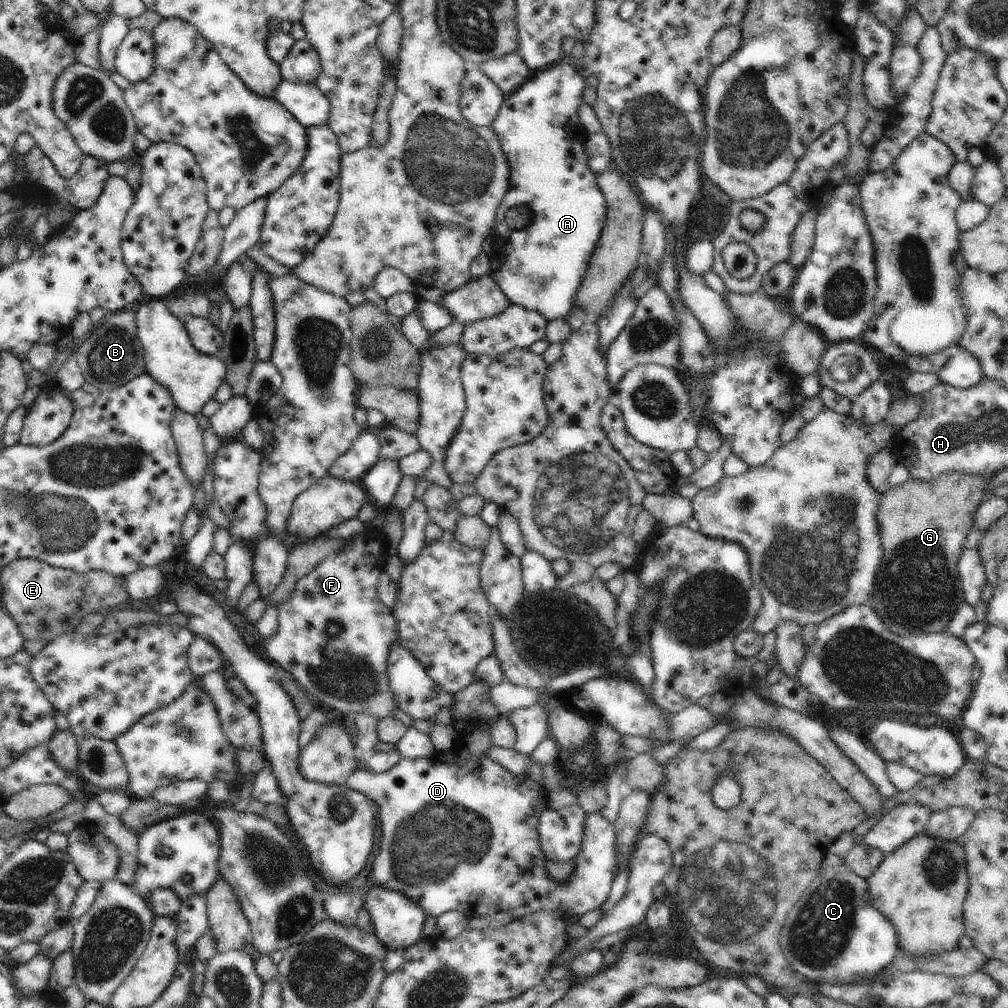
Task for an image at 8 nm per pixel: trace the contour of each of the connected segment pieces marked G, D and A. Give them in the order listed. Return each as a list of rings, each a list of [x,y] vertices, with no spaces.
[[[946,473],[938,480],[920,482],[909,478],[898,486],[891,486],[882,494],[877,512],[883,557],[874,581],[869,604],[888,630],[900,636],[946,632],[956,610],[964,601],[958,576],[958,559],[964,550],[964,540],[973,527],[973,516],[985,496],[985,489],[992,477],[972,476],[964,473]]]
[[[472,682],[464,690],[458,691],[455,695],[452,695],[455,700],[453,706],[450,707],[452,718],[461,719],[464,717],[471,728],[468,731],[461,730],[461,732],[458,733],[453,747],[448,752],[436,753],[421,759],[407,759],[402,757],[398,761],[398,764],[395,764],[386,772],[376,774],[364,768],[359,768],[359,770],[354,771],[349,776],[346,785],[352,790],[362,793],[367,799],[374,802],[378,814],[378,824],[380,824],[382,830],[382,844],[380,844],[380,850],[373,862],[374,868],[372,868],[372,878],[380,884],[380,887],[384,887],[389,891],[399,892],[415,903],[418,903],[424,909],[427,918],[437,917],[442,913],[458,910],[469,911],[472,916],[476,917],[480,915],[492,916],[495,912],[503,909],[506,912],[513,913],[516,918],[531,915],[538,911],[548,911],[549,913],[562,911],[566,918],[577,920],[586,913],[600,909],[608,898],[610,886],[616,876],[617,870],[617,852],[615,849],[617,836],[615,826],[604,818],[601,813],[587,814],[584,819],[580,852],[572,859],[574,870],[571,872],[571,875],[562,882],[548,878],[547,862],[539,845],[539,832],[537,831],[537,824],[539,823],[538,818],[542,812],[544,812],[544,809],[548,808],[548,792],[545,790],[545,786],[542,782],[538,783],[530,779],[526,774],[514,775],[500,764],[486,757],[486,751],[491,746],[494,746],[491,741],[490,730],[500,716],[498,709],[488,700],[487,692],[489,690],[490,689],[487,689],[483,683]]]
[[[570,60],[555,63],[550,68],[538,71],[532,74],[518,90],[505,97],[498,116],[491,126],[491,129],[498,135],[502,152],[508,161],[510,180],[508,192],[506,192],[506,196],[504,196],[500,206],[497,208],[494,219],[494,242],[492,242],[491,250],[488,252],[490,261],[489,275],[498,284],[501,291],[508,297],[511,303],[541,312],[549,321],[567,318],[573,308],[574,295],[577,293],[583,278],[586,276],[592,253],[596,248],[607,217],[607,202],[598,186],[597,174],[589,167],[588,157],[585,151],[585,142],[590,134],[580,124],[580,117],[578,117],[578,108],[583,103],[582,92],[584,92],[586,87],[584,80],[585,76],[580,74]]]

